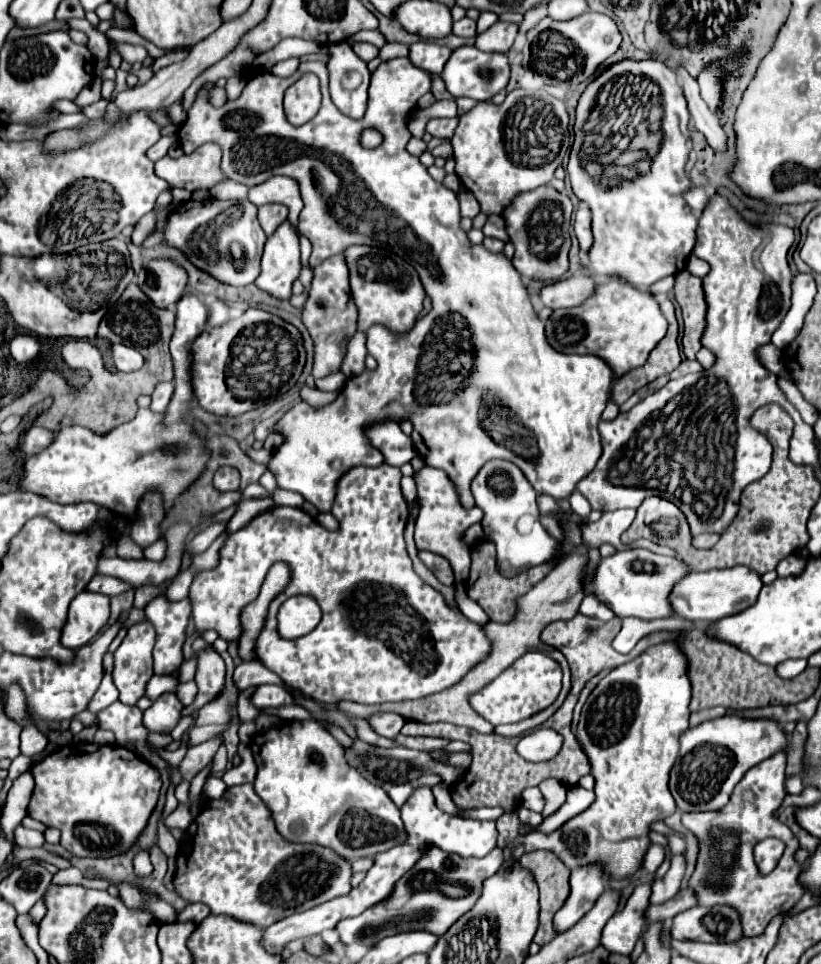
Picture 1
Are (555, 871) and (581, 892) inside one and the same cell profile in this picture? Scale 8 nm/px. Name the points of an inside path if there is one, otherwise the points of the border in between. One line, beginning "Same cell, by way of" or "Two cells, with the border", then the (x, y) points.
Two cells, with the border (559, 934), (554, 927), (554, 917), (570, 896), (569, 878), (571, 870)

